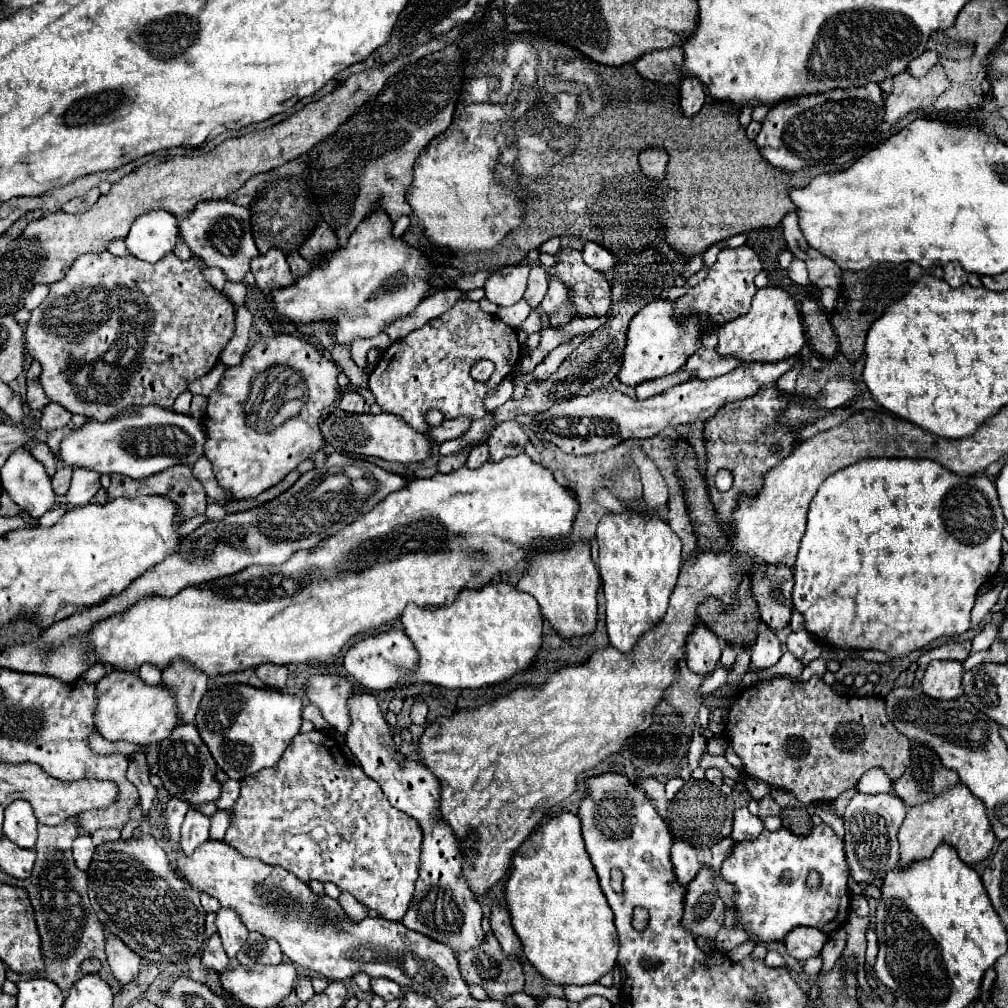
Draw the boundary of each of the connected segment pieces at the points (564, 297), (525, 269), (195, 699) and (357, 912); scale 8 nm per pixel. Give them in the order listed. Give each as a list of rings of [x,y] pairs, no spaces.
[[[556,276],[549,278],[548,292],[540,304],[542,314],[546,318],[550,318],[554,312],[558,312],[564,304],[568,302],[568,292],[564,290],[564,284],[560,284],[560,280],[556,280]]]
[[[526,264],[504,266],[496,270],[484,286],[486,298],[498,306],[512,306],[520,302],[526,290],[528,272],[530,272],[530,266]]]
[[[174,664],[162,674],[164,686],[174,694],[178,720],[182,724],[194,724],[200,698],[208,690],[208,676],[196,672],[196,668],[184,668],[184,664]]]
[[[342,894],[338,902],[342,904],[344,912],[346,912],[352,920],[362,920],[362,918],[368,916],[368,908],[362,906],[362,904],[352,896],[352,894]]]

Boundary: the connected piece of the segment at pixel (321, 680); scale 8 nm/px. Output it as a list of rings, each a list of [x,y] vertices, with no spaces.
[[[310,676],[306,682],[306,694],[310,702],[320,708],[324,720],[328,720],[336,732],[346,736],[350,726],[348,702],[354,694],[354,684],[340,676]]]

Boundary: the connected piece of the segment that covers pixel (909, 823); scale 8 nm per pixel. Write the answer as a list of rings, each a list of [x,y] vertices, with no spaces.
[[[956,784],[944,790],[934,800],[920,806],[912,806],[898,830],[898,840],[900,840],[900,864],[910,864],[912,860],[928,858],[938,844],[946,842],[950,846],[956,846],[960,858],[966,864],[974,866],[990,856],[996,836],[988,822],[984,804],[972,792],[968,792],[964,784]]]

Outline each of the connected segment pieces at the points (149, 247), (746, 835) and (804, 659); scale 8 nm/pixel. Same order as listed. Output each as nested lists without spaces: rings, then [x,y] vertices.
[[[160,210],[150,212],[148,216],[140,216],[132,224],[130,234],[126,236],[126,246],[132,256],[146,262],[158,262],[168,252],[172,252],[180,240],[182,236],[178,218]]]
[[[740,808],[734,812],[734,830],[732,838],[736,842],[742,840],[754,840],[764,832],[764,822],[758,816],[752,816],[748,808]]]
[[[804,630],[792,632],[792,634],[788,636],[786,646],[788,646],[788,650],[790,650],[792,654],[796,654],[796,658],[798,658],[802,664],[812,662],[812,660],[818,658],[820,652],[822,652],[822,646],[820,646],[820,642],[816,640],[816,636],[812,636],[810,632],[804,632]]]

